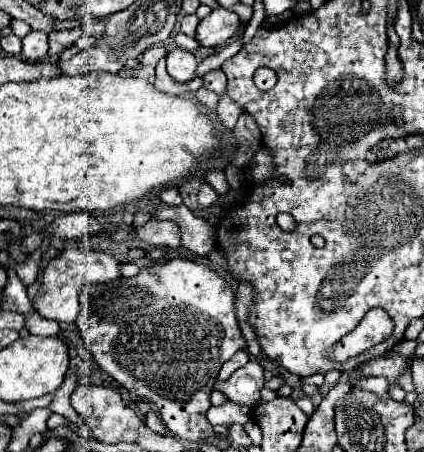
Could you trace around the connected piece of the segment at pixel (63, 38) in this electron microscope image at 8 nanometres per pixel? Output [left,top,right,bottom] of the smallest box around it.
[49,27,81,59]

